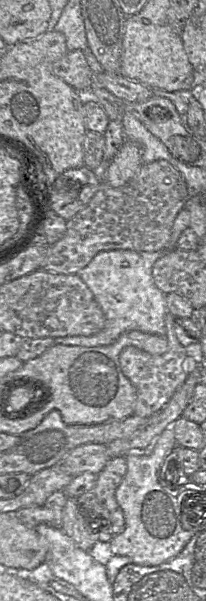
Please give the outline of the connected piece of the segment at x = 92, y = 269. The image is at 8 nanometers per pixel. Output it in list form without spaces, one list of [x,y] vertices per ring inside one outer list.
[[[128,249],[101,251],[77,274],[92,291],[105,316],[102,330],[91,336],[56,337],[61,345],[107,346],[128,331],[166,336],[165,315],[168,312],[165,294],[156,286],[152,269],[156,260],[170,250],[137,252]]]

